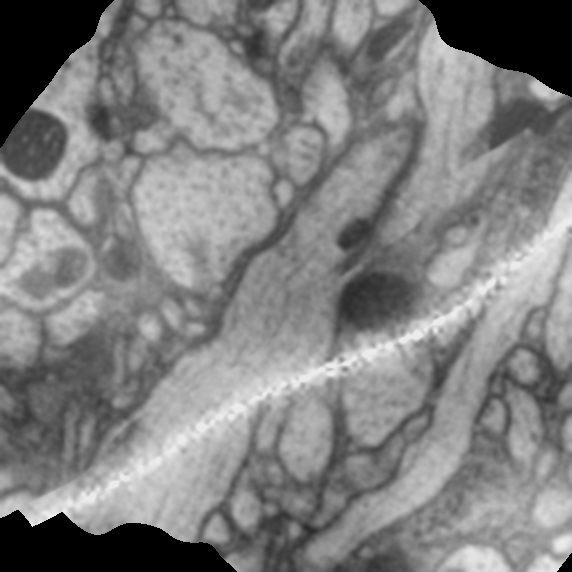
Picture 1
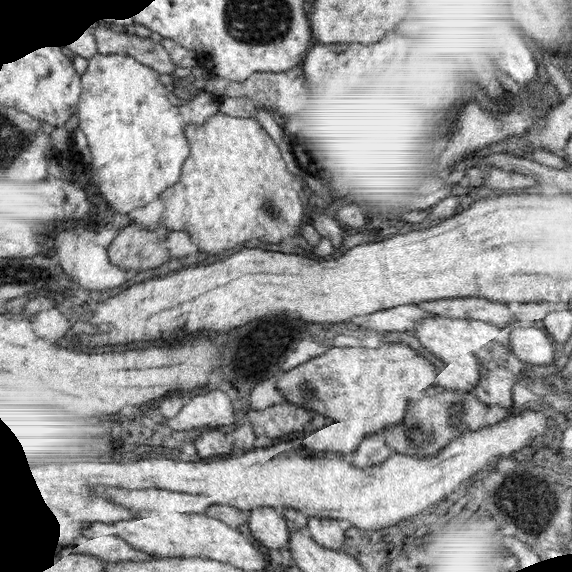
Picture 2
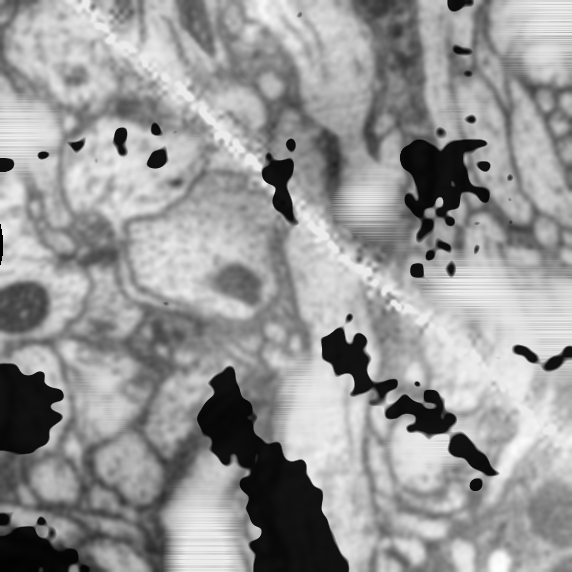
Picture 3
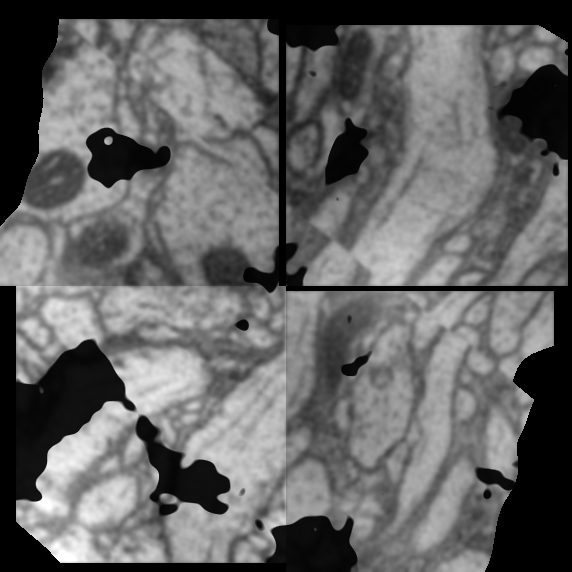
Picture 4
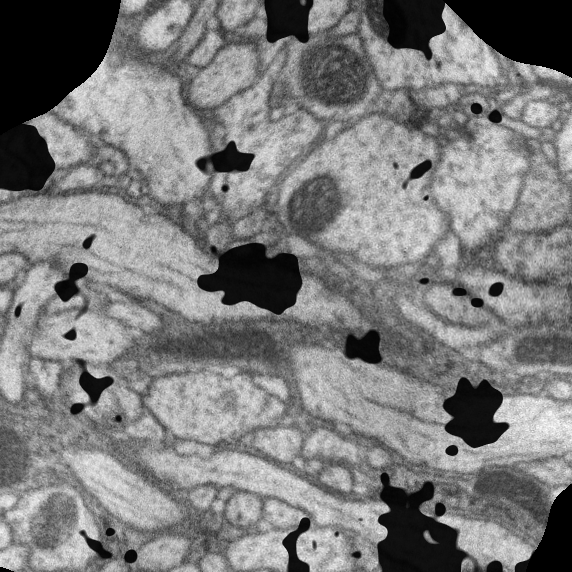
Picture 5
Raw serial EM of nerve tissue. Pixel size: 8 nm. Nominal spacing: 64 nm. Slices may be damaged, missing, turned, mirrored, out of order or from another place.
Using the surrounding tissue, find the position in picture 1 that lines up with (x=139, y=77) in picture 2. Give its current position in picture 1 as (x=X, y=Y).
(x=151, y=70)

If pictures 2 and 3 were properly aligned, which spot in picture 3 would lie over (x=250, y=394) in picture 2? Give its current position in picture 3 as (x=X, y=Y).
(x=413, y=226)

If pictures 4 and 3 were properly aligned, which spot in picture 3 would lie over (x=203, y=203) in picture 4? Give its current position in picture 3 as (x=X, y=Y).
(x=170, y=250)

